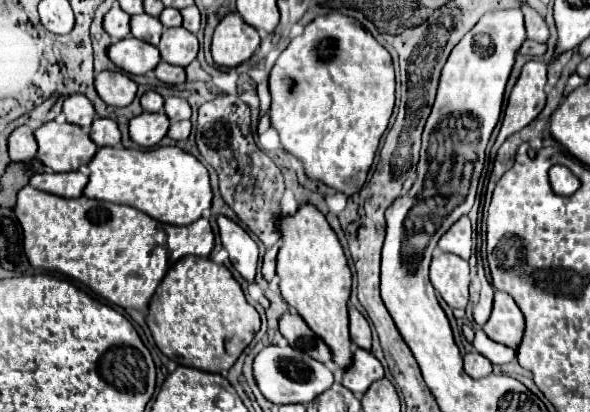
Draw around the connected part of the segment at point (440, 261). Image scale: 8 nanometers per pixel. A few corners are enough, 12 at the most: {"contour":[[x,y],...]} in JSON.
{"contour":[[453,254],[431,262],[431,284],[451,308],[469,300],[469,264]]}

